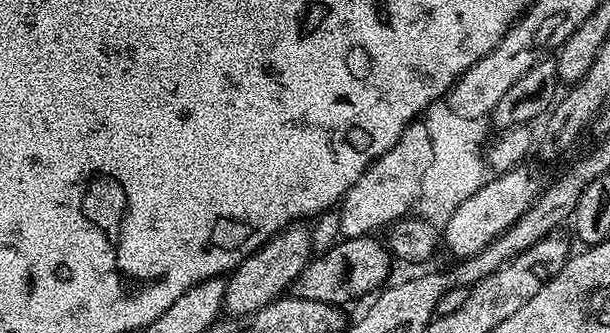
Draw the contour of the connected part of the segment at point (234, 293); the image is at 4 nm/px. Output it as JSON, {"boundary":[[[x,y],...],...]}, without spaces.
{"boundary":[[[302,224],[288,225],[282,233],[270,237],[256,253],[249,254],[226,278],[223,309],[226,312],[243,313],[239,315],[250,315],[284,296],[299,280],[303,268],[313,256],[310,235],[310,228]]]}

